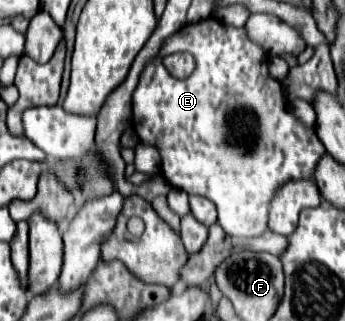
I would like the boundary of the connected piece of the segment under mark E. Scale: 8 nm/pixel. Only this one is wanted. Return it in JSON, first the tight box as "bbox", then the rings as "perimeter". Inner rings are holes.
{"bbox":[133,18,327,238],"perimeter":[[[207,18],[165,38],[159,56],[145,64],[133,92],[133,128],[141,142],[155,144],[161,150],[161,174],[171,186],[209,198],[217,206],[217,222],[225,234],[237,238],[265,234],[269,204],[277,188],[295,180],[313,180],[319,160],[327,154],[315,128],[305,126],[289,112],[283,84],[269,76],[267,64],[267,52],[249,40],[245,28]],[[175,52],[189,52],[197,60],[193,74],[185,80],[173,78],[163,66],[163,58]]]}

